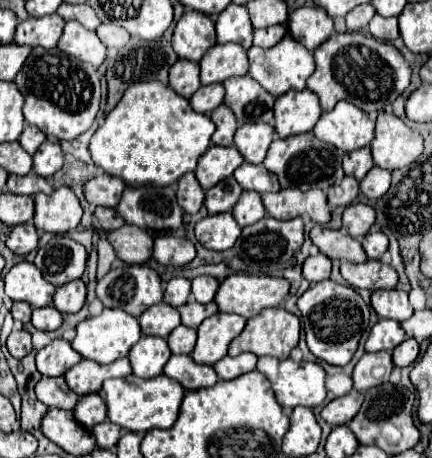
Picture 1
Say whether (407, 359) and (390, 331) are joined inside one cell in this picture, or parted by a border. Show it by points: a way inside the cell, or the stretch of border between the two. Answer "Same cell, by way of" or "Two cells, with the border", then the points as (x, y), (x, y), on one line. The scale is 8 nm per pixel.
Two cells, with the border (391, 350), (394, 350), (396, 347), (398, 347), (398, 345), (400, 345), (400, 343), (402, 343), (402, 341), (405, 341), (407, 338)

